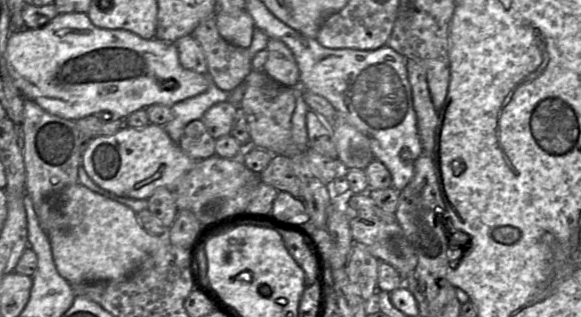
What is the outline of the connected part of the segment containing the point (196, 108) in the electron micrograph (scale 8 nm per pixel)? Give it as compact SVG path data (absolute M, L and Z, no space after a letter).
M211 80L208 89L193 98L176 103L170 108L170 120L163 127L170 138L179 145L184 128L194 120L200 120L213 105L228 100L228 92L219 89Z

